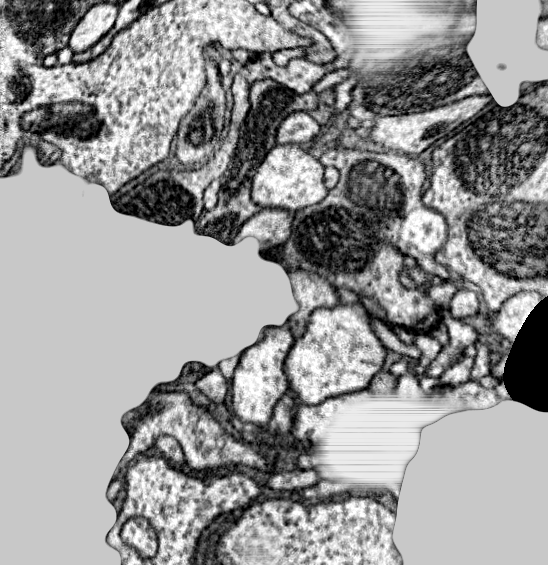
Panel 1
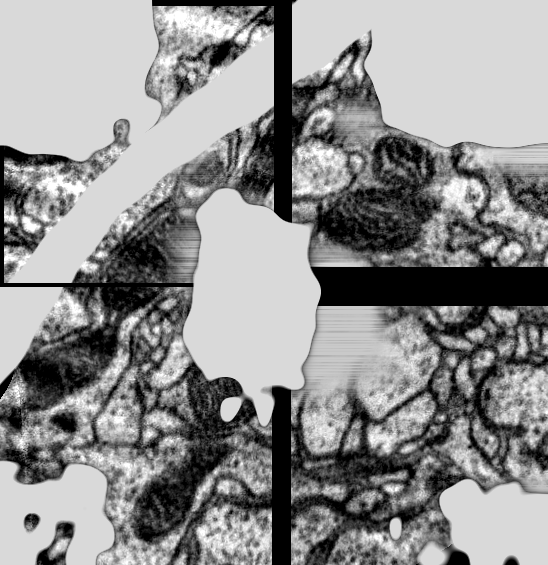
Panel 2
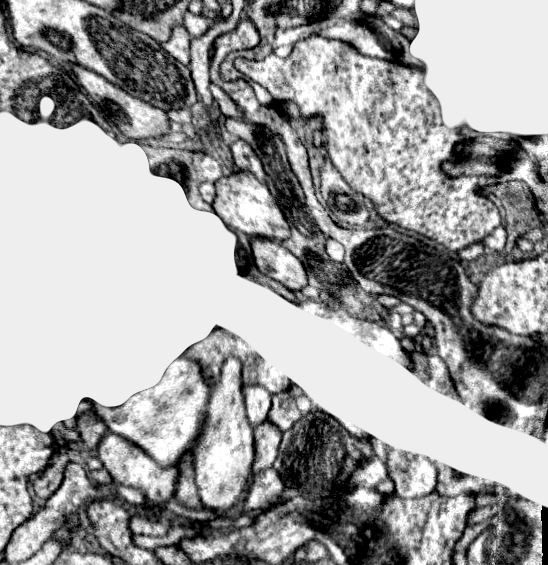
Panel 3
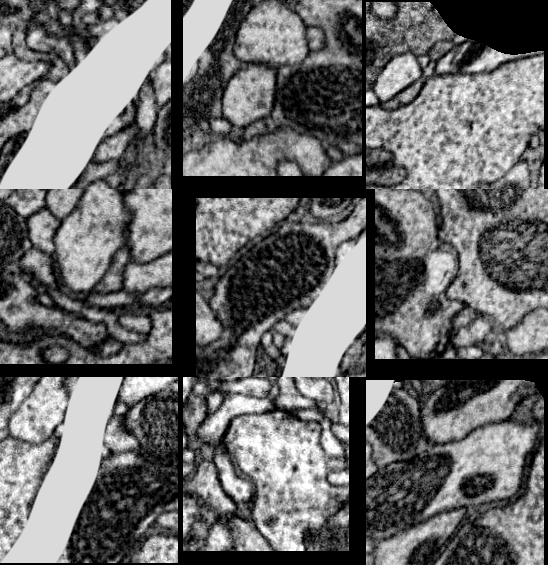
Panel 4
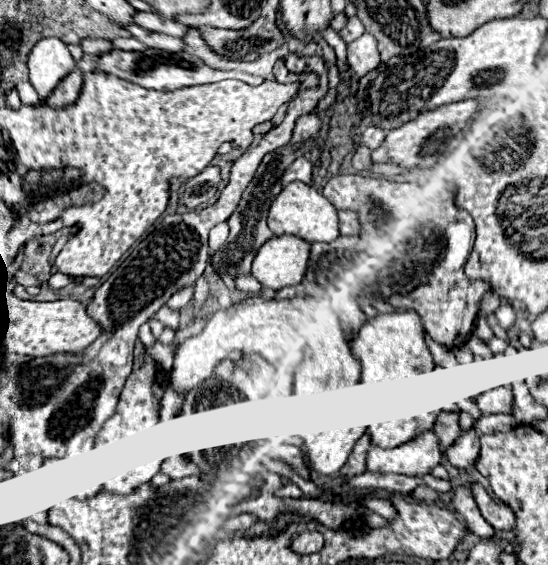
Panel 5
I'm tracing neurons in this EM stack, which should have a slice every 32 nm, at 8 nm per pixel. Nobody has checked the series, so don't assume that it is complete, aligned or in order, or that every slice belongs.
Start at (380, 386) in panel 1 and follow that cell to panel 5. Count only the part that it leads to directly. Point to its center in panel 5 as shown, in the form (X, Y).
(448, 428)

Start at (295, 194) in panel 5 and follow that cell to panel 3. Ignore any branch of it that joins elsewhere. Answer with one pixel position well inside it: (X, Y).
(248, 206)

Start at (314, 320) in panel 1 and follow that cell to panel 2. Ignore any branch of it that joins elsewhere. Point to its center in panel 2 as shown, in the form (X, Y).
(400, 361)

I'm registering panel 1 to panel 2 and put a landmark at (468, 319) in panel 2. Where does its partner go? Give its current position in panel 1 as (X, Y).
(421, 326)

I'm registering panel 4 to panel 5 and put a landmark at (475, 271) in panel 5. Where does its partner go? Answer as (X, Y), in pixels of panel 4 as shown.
(456, 295)

